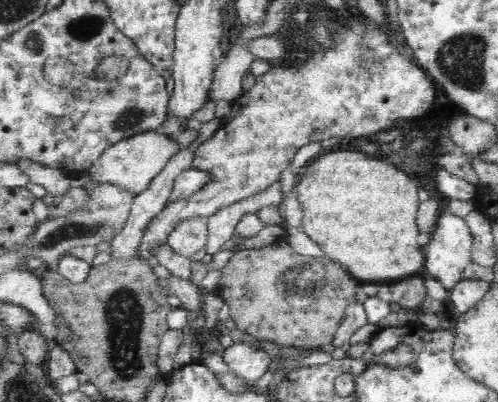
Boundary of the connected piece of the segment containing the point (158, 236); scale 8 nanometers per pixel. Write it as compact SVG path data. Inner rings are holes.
M352 16L344 25L340 25L334 40L336 48L330 50L318 48L318 44L314 44L312 58L308 58L300 68L277 65L259 73L254 86L232 101L231 113L222 119L212 137L195 151L193 167L209 170L212 180L188 198L166 204L164 210L158 212L142 232L142 238L136 246L136 256L147 260L159 246L168 245L168 235L186 219L210 216L224 206L266 190L280 180L282 170L290 164L300 146L308 142L324 141L332 136L342 136L342 139L347 140L376 134L392 128L396 118L414 118L428 112L434 102L436 84L410 56L402 54L378 24Z

